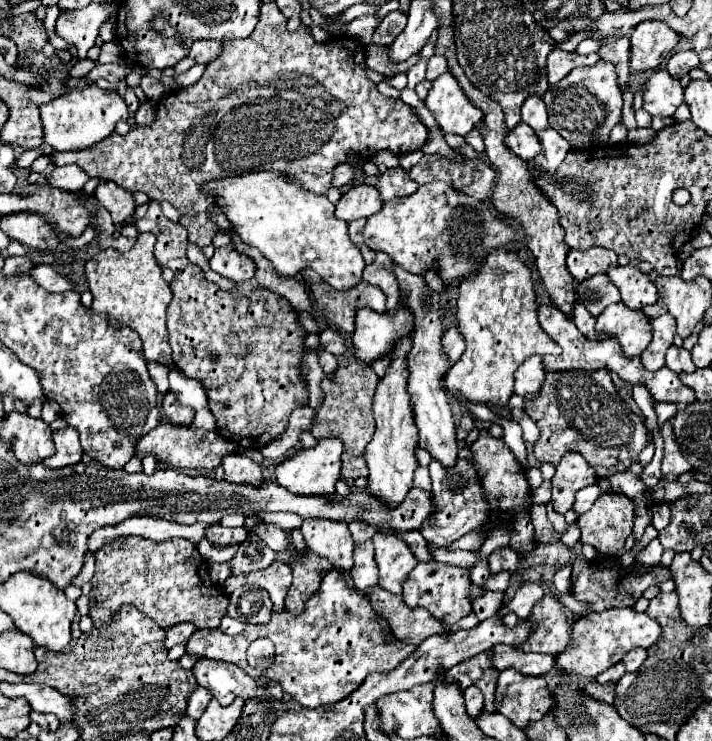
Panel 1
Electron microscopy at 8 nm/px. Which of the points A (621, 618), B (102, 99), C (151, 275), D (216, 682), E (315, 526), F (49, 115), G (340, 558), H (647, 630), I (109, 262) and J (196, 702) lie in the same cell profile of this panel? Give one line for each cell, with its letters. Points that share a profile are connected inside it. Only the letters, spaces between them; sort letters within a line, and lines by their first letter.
A H
B F
C I
D
E G
J

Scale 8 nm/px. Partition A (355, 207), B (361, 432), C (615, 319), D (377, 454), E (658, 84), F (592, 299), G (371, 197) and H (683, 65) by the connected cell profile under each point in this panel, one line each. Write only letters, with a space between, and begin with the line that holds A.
A G
B
C
D
E
F
H

